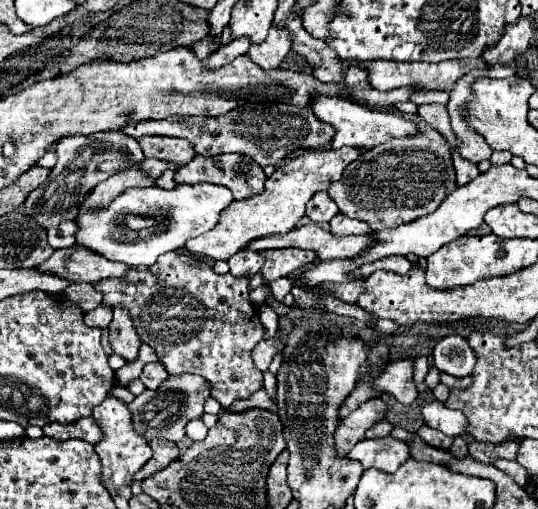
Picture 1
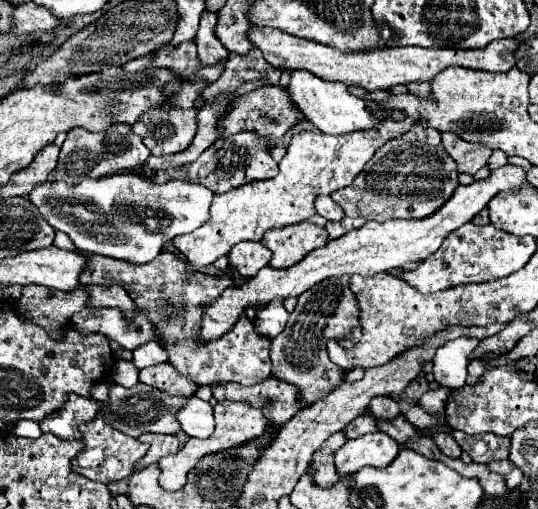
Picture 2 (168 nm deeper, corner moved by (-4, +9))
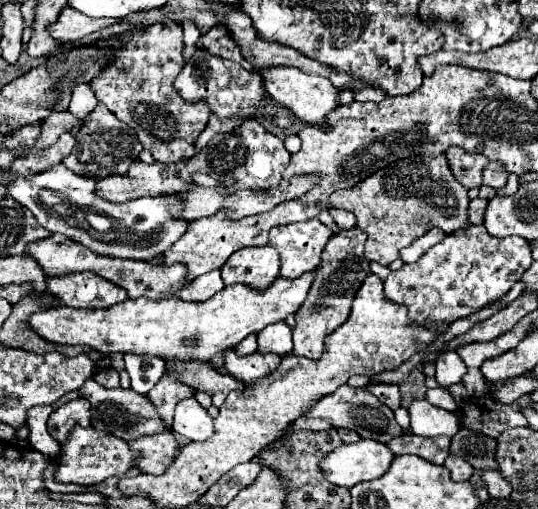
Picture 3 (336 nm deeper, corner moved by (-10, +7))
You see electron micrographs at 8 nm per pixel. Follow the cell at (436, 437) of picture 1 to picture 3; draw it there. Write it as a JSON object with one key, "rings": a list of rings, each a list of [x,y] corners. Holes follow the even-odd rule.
{"rings":[[[449,455],[445,467],[451,471],[451,479],[455,481],[467,481],[473,473],[473,467],[465,459],[459,459],[459,455]]]}

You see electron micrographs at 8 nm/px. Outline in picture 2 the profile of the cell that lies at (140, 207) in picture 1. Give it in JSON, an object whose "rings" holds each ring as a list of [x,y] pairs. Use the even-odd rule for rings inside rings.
{"rings":[[[129,173],[129,175],[109,175],[101,179],[85,179],[79,185],[67,185],[65,181],[43,181],[33,187],[27,199],[39,209],[39,213],[47,219],[47,223],[55,231],[67,233],[69,239],[79,249],[129,263],[149,263],[161,253],[161,247],[167,241],[171,241],[177,235],[195,231],[209,219],[213,191],[205,189],[203,185],[187,181],[167,181],[163,185],[157,185],[143,179],[141,175]],[[65,197],[87,199],[95,207],[103,207],[101,217],[93,223],[77,225],[71,215],[55,211],[55,207],[61,205]]]}

